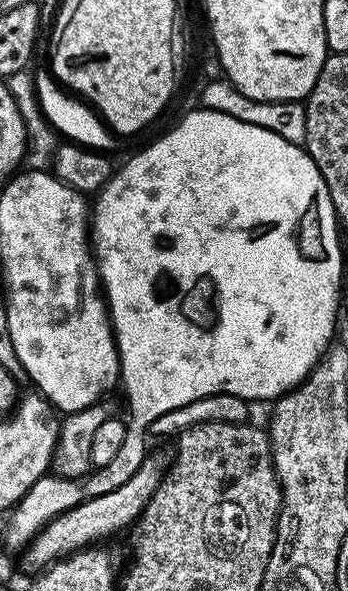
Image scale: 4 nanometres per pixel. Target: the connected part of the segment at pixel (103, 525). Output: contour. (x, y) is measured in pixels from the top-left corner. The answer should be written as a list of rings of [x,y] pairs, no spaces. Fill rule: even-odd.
[[[151,450],[143,459],[142,465],[136,473],[120,488],[93,499],[85,499],[76,507],[62,512],[56,519],[50,520],[24,547],[22,556],[24,556],[25,565],[32,570],[32,573],[39,573],[44,568],[51,567],[53,563],[57,563],[58,560],[64,559],[67,555],[73,555],[76,551],[82,551],[86,547],[99,544],[104,541],[100,539],[135,524],[149,503],[150,497],[154,495],[158,485],[164,479],[164,472],[169,465],[167,454]]]

